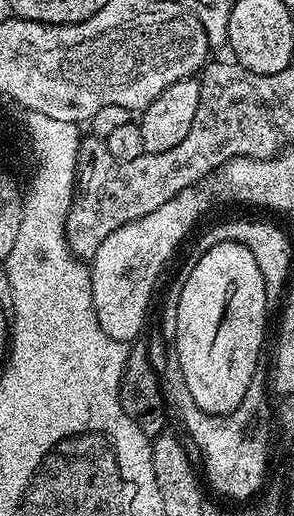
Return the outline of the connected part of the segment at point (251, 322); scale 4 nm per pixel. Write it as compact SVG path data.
M228 239L222 244L208 248L196 256L189 276L182 278L182 292L178 299L178 323L175 325L175 350L179 365L183 369L183 381L187 393L201 411L213 415L227 415L244 402L259 364L261 346L265 343L265 304L264 279L255 257L247 245Z

